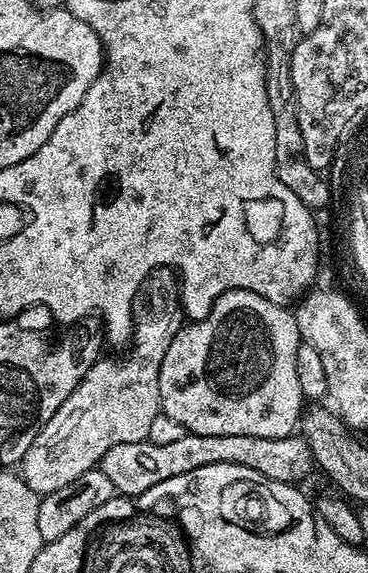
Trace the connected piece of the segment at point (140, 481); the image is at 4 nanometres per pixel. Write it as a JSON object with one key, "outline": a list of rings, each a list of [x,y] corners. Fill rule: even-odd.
{"outline":[[[184,433],[177,441],[169,441],[169,445],[157,445],[150,441],[130,443],[129,445],[113,445],[109,453],[100,461],[98,470],[113,481],[116,492],[128,497],[138,497],[145,489],[153,489],[160,481],[169,481],[169,477],[181,477],[181,473],[193,473],[193,469],[201,469],[205,465],[218,463],[236,463],[245,465],[245,469],[253,469],[273,481],[298,484],[298,479],[306,477],[313,471],[313,458],[310,445],[298,434],[286,435],[283,439],[269,437],[249,437],[229,433],[228,435],[192,435]]]}

